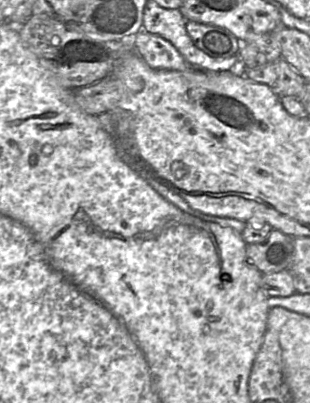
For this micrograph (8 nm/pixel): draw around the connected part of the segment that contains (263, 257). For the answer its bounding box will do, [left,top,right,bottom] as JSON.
[246,229,294,274]

